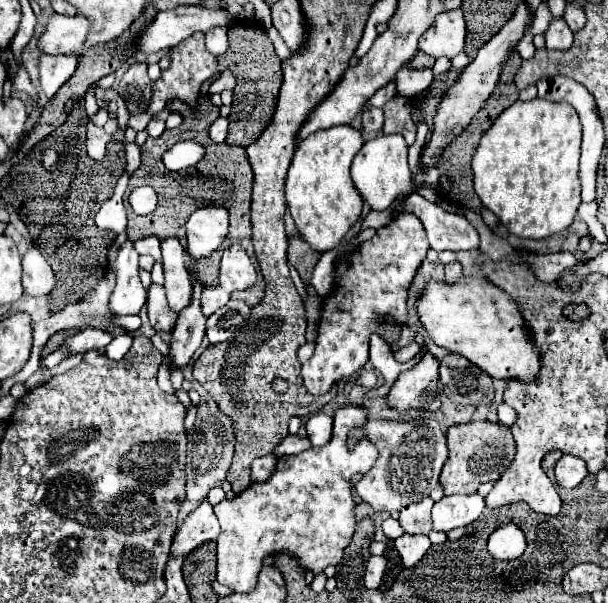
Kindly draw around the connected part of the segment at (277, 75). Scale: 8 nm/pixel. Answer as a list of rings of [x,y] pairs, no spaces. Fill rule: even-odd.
[[[237,21],[229,31],[229,49],[217,57],[219,65],[225,65],[237,75],[237,87],[233,89],[233,105],[229,115],[229,135],[227,143],[247,147],[251,145],[263,129],[269,125],[273,117],[273,109],[277,105],[277,93],[283,81],[281,75],[281,59],[275,53],[273,43],[265,35],[263,27],[251,27],[245,21]]]

